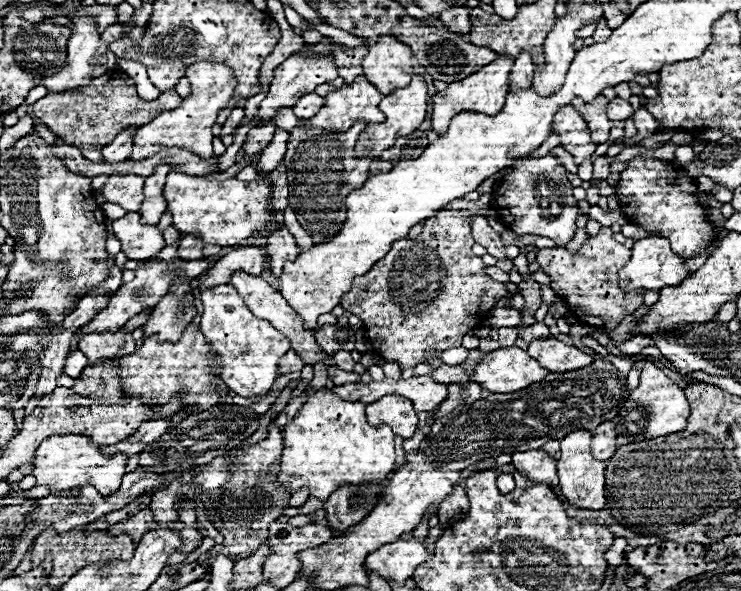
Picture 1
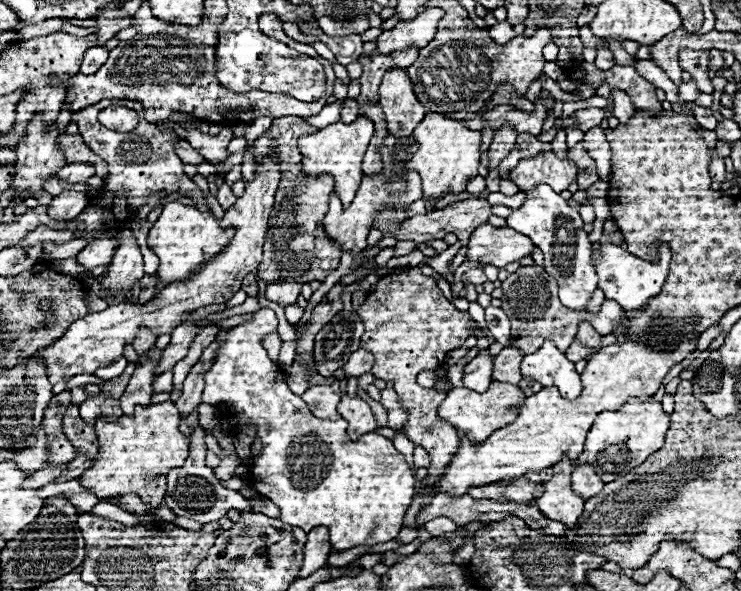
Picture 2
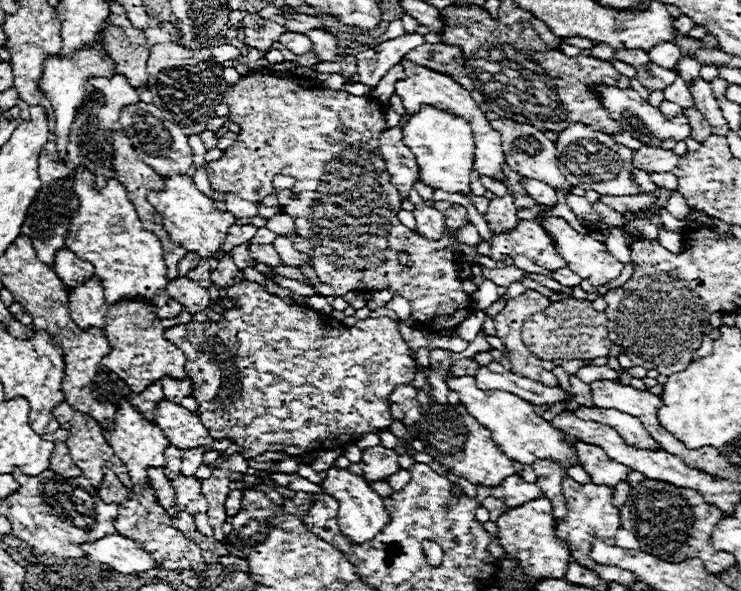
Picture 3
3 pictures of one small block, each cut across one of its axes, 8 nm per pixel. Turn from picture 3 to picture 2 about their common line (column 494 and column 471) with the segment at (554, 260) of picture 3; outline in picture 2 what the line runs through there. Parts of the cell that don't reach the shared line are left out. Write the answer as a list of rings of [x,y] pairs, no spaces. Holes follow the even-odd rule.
[[[482,224],[470,236],[466,260],[478,260],[504,268],[510,262],[530,256],[532,246],[534,244],[528,240],[528,236],[520,236],[520,232],[508,226],[494,228],[490,224]]]

